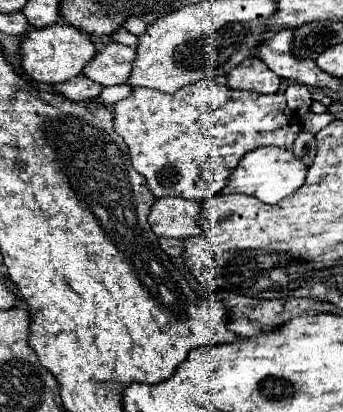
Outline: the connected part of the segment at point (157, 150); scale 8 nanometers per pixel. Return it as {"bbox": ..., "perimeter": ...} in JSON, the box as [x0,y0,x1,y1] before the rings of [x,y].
{"bbox":[114,79,302,201],"perimeter":[[[202,79],[178,89],[172,95],[158,93],[154,89],[134,89],[126,99],[114,105],[114,129],[128,145],[132,167],[140,175],[144,175],[148,189],[156,199],[174,195],[190,201],[200,201],[214,197],[226,187],[232,171],[246,153],[262,145],[292,149],[294,139],[302,131],[302,121],[286,105],[284,95],[280,93],[258,95],[234,91],[228,85],[218,85],[214,79]]]}

